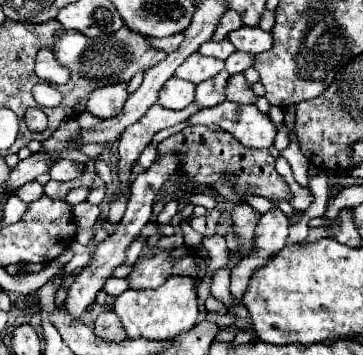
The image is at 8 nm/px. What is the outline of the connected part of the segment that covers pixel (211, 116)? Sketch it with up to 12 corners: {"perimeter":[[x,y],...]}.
{"perimeter":[[222,101],[186,125],[218,125],[246,147],[272,147],[276,125],[256,105]]}

